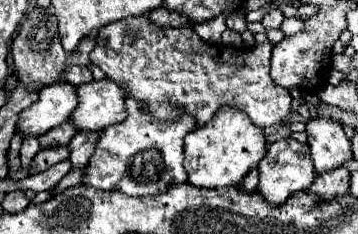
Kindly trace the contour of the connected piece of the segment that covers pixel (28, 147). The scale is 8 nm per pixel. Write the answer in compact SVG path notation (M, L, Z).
M27 136L23 140L23 146L21 146L21 166L23 170L29 168L33 156L41 150L41 144L39 144L39 136Z

